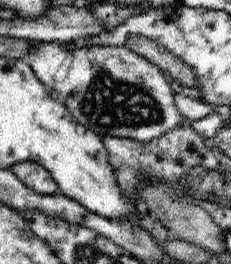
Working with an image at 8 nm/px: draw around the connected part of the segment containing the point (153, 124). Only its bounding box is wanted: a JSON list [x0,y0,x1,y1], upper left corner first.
[24,42,185,142]

